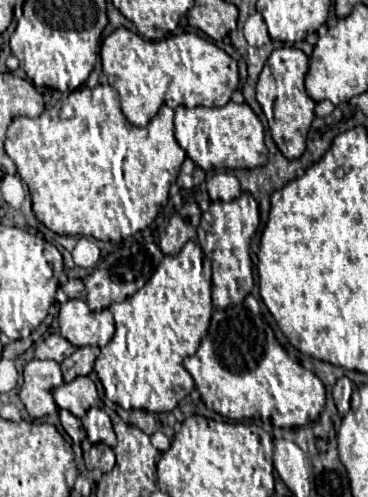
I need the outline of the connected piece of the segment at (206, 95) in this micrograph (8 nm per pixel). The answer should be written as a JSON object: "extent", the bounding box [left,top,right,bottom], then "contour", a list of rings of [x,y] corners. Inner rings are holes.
{"extent":[100,27,238,127],"contour":[[[122,27],[102,41],[100,57],[108,83],[120,93],[124,117],[136,127],[146,127],[158,113],[160,103],[172,109],[178,105],[224,107],[238,87],[238,63],[212,41],[196,33],[146,41],[138,33]]]}

